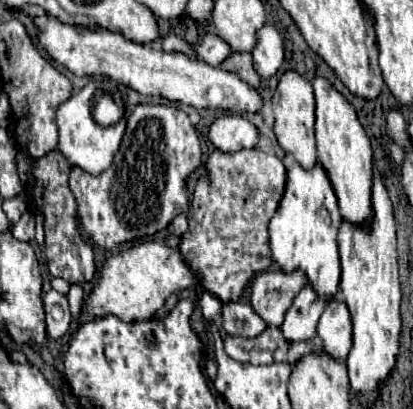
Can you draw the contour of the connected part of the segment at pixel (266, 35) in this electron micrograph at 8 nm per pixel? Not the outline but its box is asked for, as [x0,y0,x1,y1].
[251,23,283,79]

